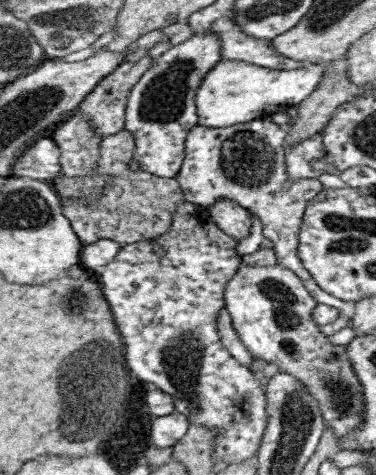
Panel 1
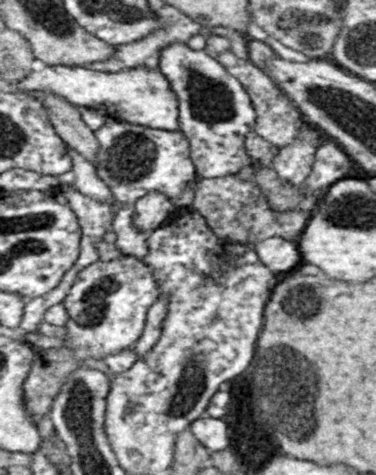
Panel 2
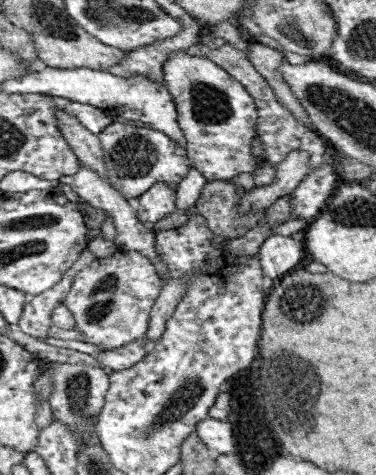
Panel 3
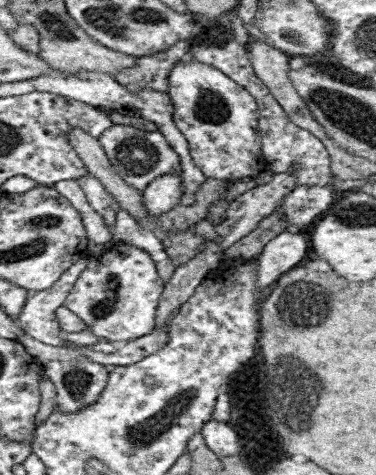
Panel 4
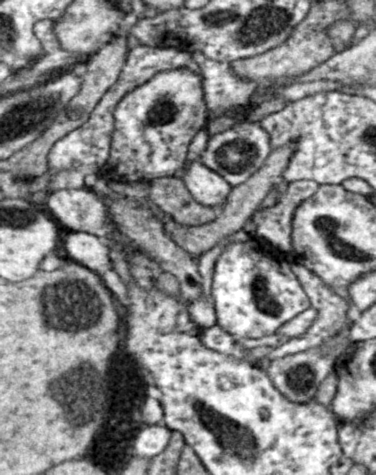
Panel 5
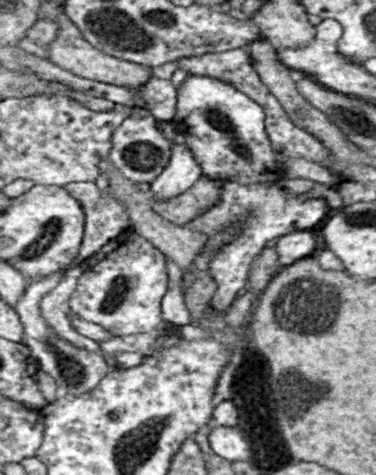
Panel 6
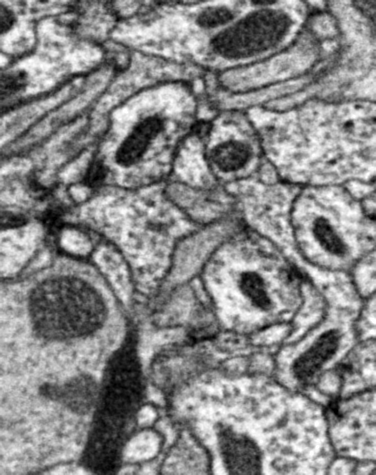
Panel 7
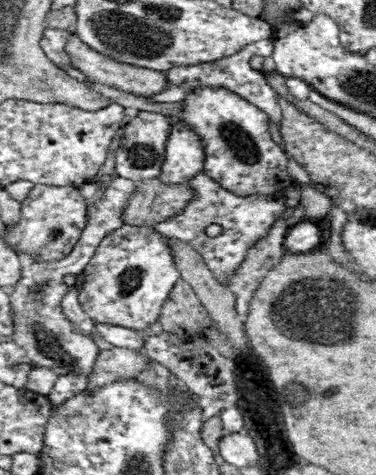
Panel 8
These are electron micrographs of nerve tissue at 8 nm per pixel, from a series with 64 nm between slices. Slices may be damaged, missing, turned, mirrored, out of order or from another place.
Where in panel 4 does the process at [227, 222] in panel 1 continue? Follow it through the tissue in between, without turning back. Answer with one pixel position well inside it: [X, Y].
[166, 192]

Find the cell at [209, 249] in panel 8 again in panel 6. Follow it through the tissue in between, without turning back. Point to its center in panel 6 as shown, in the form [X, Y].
[268, 213]

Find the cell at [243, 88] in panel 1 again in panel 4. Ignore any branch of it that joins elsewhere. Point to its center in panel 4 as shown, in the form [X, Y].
[97, 89]

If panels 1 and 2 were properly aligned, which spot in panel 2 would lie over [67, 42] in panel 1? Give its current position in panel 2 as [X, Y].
[308, 42]

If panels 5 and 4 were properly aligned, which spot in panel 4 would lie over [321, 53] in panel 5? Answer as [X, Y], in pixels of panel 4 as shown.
[54, 53]

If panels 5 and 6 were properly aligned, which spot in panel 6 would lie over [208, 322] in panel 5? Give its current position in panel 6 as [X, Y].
[167, 322]

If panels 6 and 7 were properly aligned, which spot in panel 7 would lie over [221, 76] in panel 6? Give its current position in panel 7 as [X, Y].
[154, 76]

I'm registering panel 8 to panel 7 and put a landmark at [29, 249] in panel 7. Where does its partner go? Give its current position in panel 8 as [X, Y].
[348, 249]

